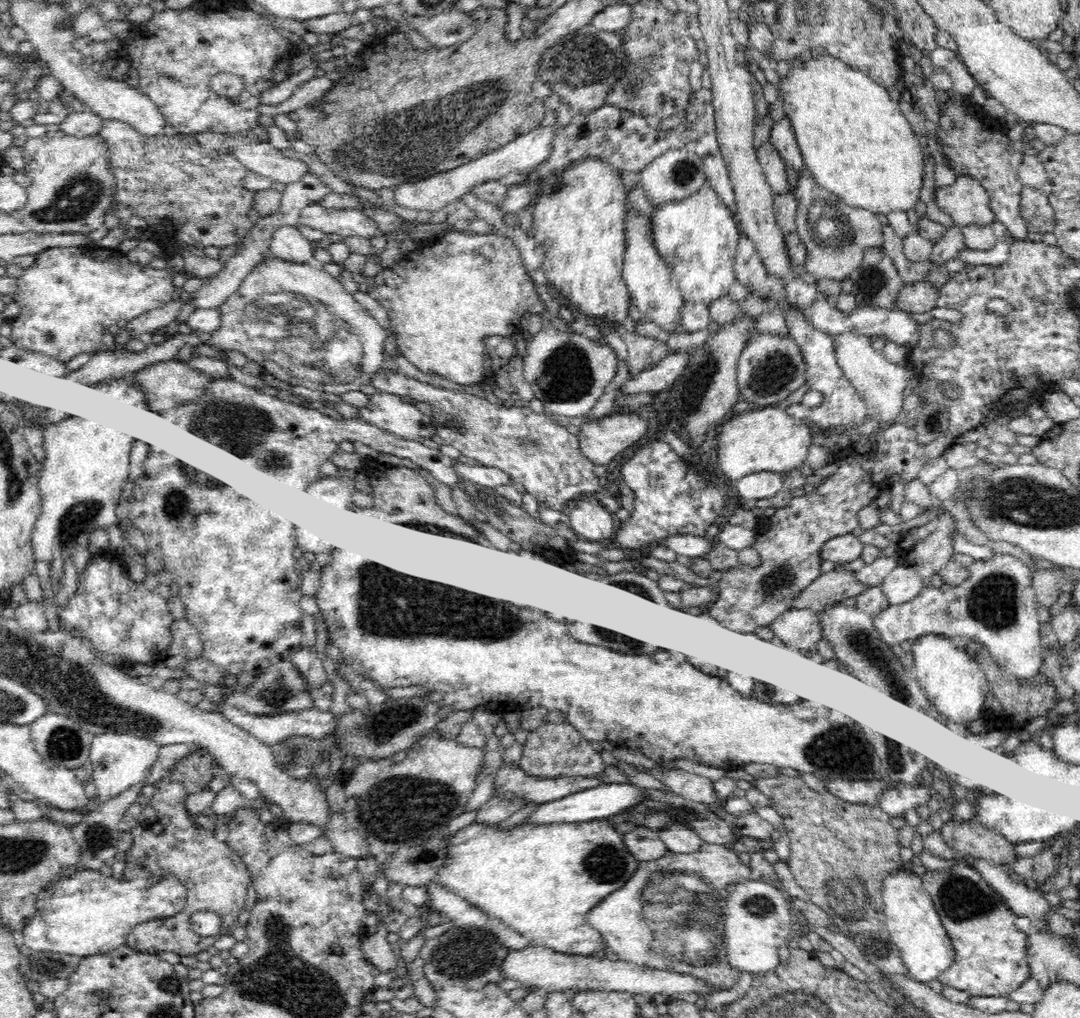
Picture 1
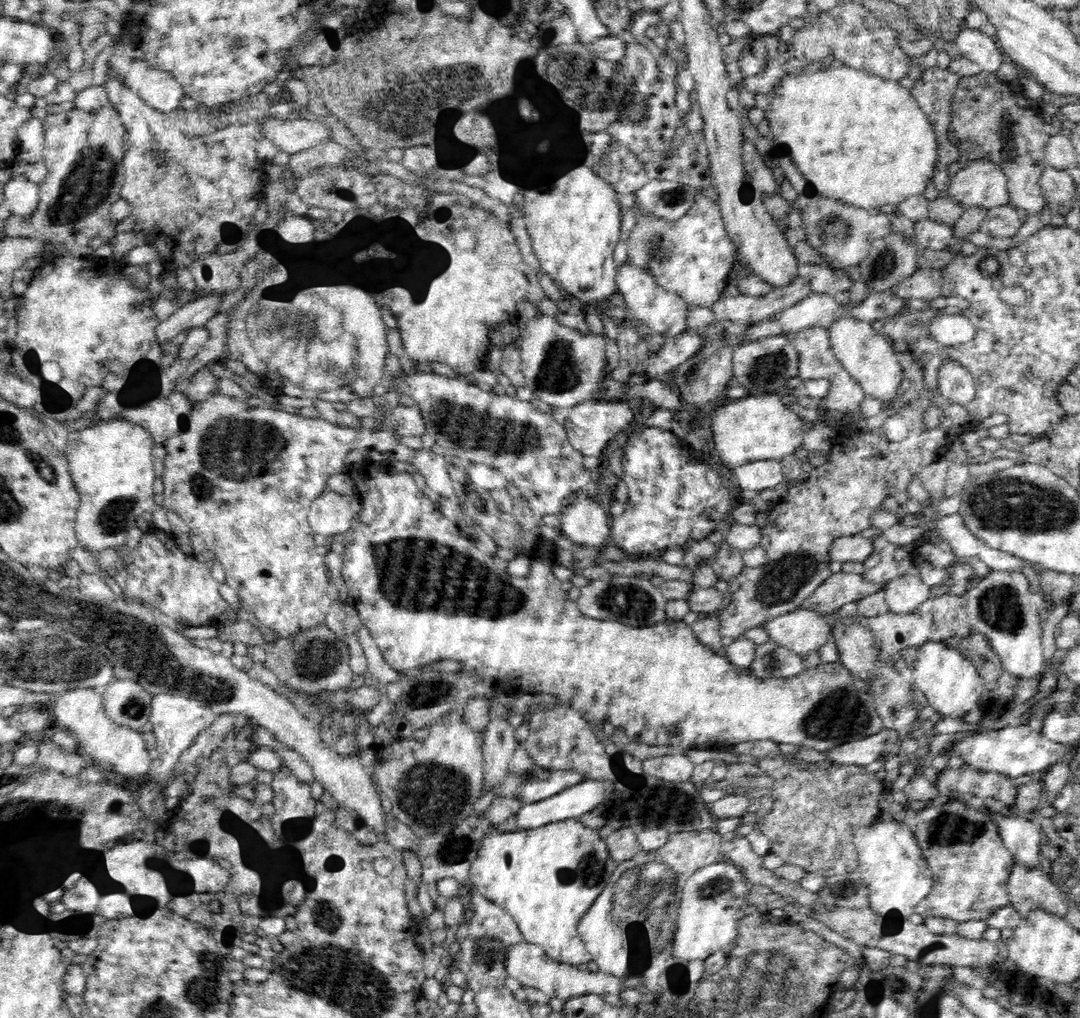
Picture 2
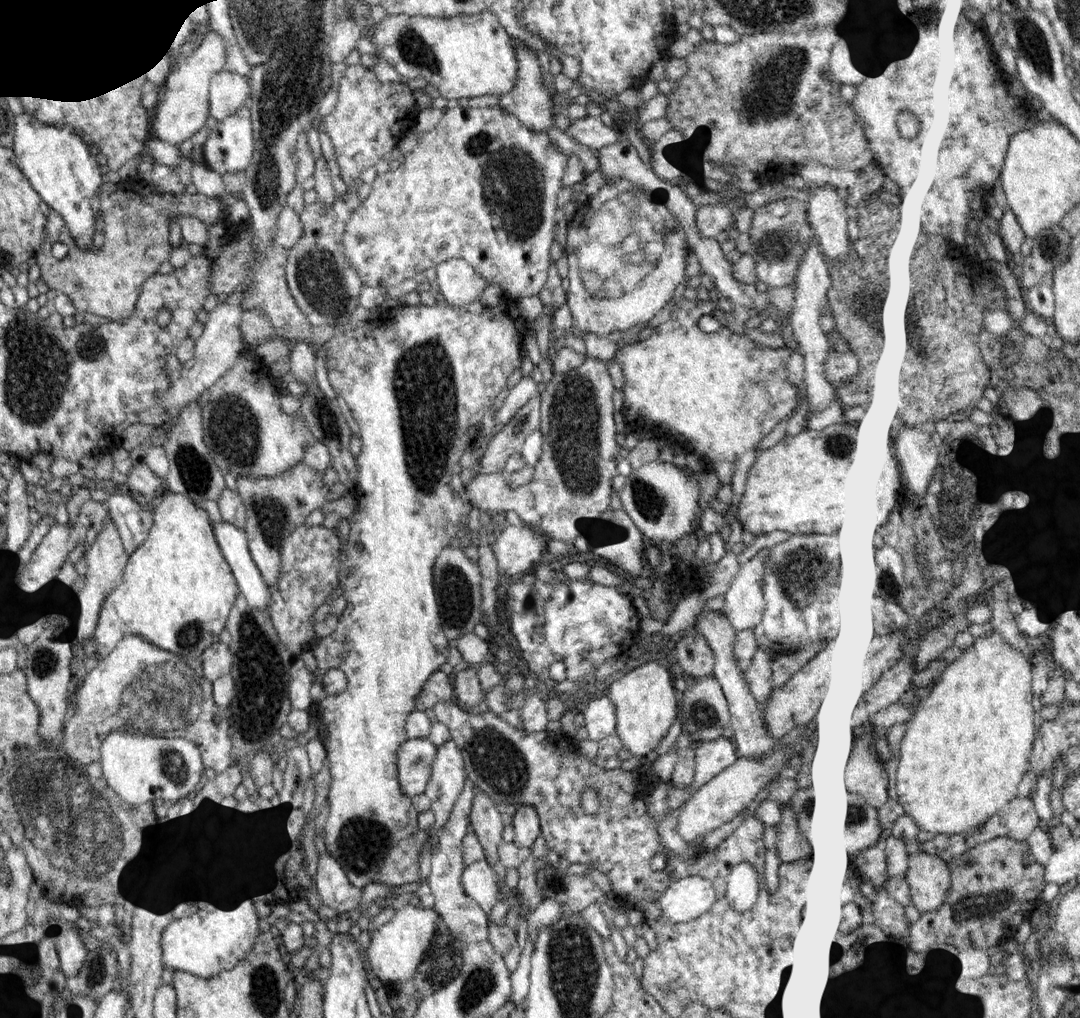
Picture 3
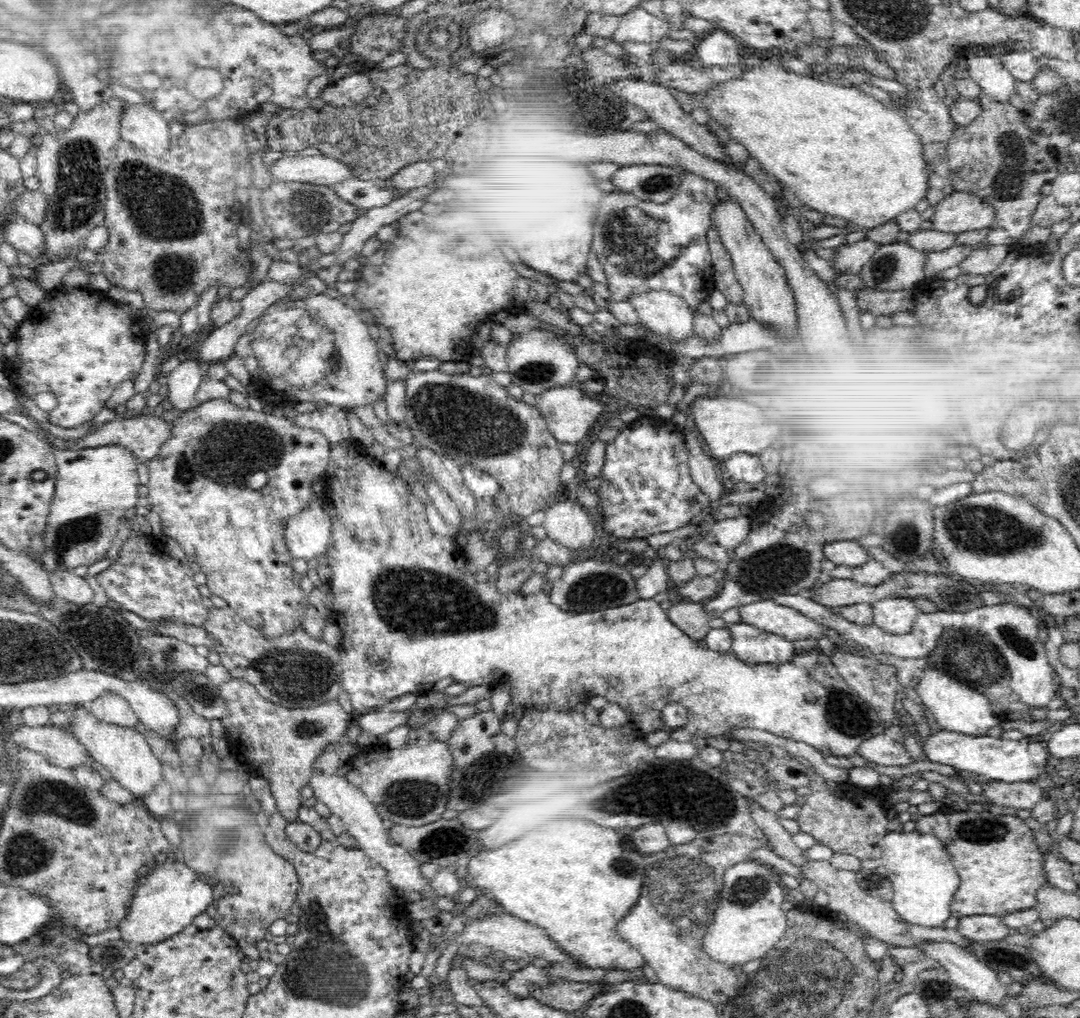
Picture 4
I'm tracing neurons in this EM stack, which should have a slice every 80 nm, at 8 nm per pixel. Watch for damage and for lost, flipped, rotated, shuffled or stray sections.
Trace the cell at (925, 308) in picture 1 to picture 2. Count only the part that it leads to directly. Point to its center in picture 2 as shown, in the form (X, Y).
(925, 284)

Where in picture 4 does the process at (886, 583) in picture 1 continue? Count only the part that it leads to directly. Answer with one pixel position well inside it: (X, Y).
(894, 617)

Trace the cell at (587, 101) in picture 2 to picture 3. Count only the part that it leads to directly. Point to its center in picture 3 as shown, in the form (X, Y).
(962, 483)

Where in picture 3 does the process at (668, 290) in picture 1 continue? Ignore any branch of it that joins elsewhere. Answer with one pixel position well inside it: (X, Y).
(743, 605)

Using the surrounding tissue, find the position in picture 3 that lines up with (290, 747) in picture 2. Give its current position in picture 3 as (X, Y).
(233, 274)

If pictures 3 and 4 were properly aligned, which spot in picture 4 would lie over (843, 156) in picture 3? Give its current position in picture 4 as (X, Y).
(230, 146)

